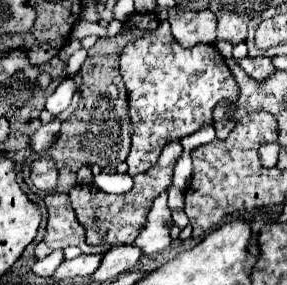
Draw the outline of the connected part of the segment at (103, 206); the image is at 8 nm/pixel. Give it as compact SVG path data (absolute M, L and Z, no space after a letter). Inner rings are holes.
M177 140L165 144L157 164L153 168L149 168L147 172L137 174L133 188L127 194L121 194L121 196L101 192L95 184L77 184L69 192L69 198L71 198L71 206L75 210L75 216L77 216L79 224L87 232L89 244L133 244L133 240L145 228L147 214L153 206L153 200L161 192L165 192L167 186L171 184L173 168L175 168L175 162L181 156L181 152L183 152L183 148Z

